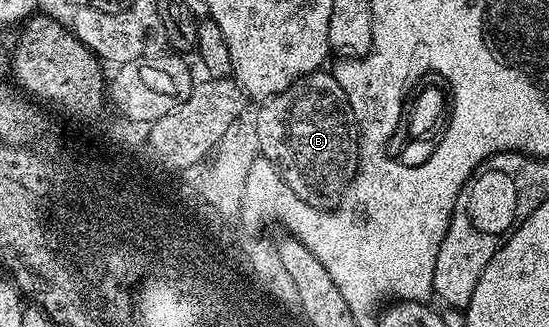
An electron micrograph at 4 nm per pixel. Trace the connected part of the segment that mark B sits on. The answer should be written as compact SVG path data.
M321 69L303 75L282 93L272 96L261 106L264 108L256 111L256 124L260 155L275 165L286 185L290 185L290 189L298 193L298 197L302 197L306 205L332 209L341 202L342 196L356 177L361 141L360 128L356 126L354 109L350 109L346 89L338 85L335 74L328 72L327 75L326 72L327 70Z

